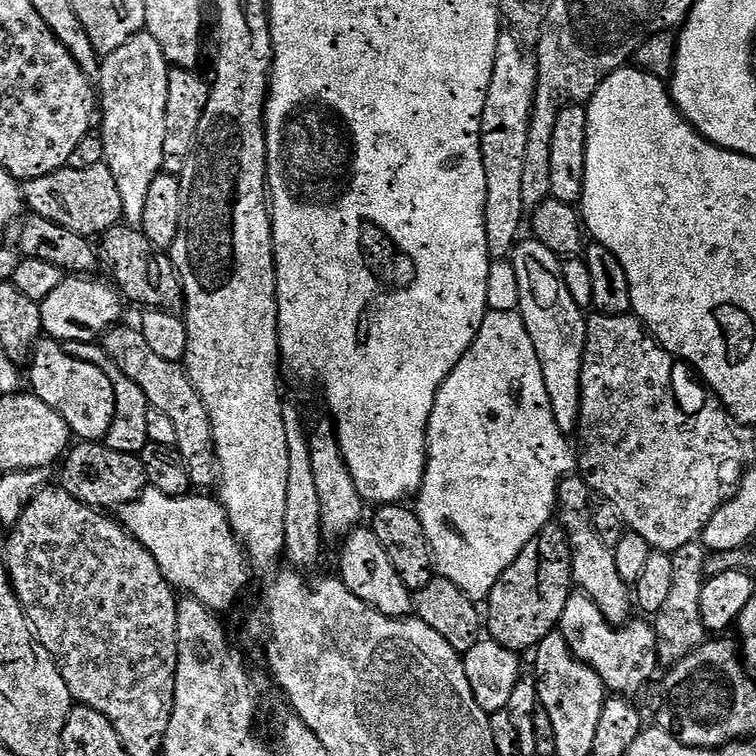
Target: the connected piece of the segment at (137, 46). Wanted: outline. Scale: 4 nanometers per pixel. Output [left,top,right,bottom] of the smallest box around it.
[98,30,169,226]

